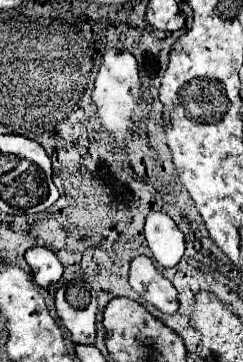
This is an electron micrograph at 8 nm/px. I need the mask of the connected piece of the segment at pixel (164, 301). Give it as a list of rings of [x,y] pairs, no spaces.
[[[145,255],[131,261],[129,285],[163,313],[175,313],[179,309],[177,289],[155,269],[153,261]]]

